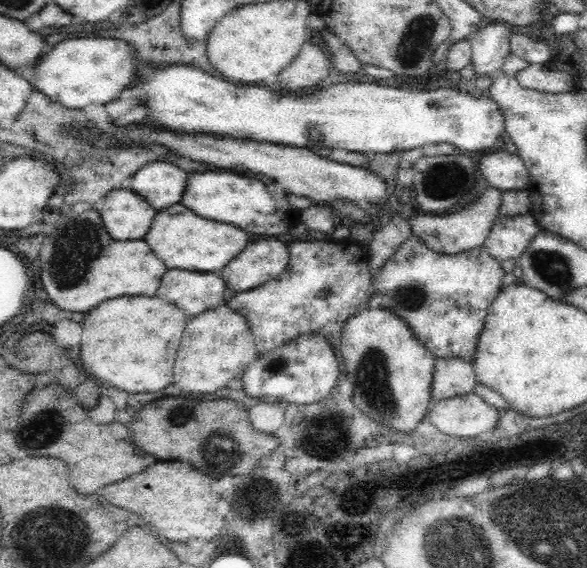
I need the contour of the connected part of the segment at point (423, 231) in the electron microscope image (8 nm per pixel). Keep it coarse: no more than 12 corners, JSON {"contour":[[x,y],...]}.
{"contour":[[488,186],[460,212],[414,213],[413,234],[461,256],[485,244],[502,191]]}

